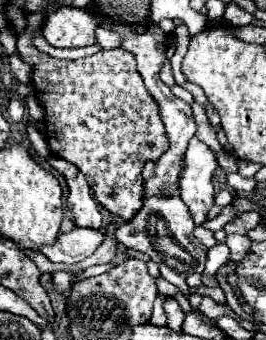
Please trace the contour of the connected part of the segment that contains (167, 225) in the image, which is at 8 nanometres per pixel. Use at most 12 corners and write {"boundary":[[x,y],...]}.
{"boundary":[[179,191],[145,199],[115,239],[147,253],[179,289],[207,247]]}

